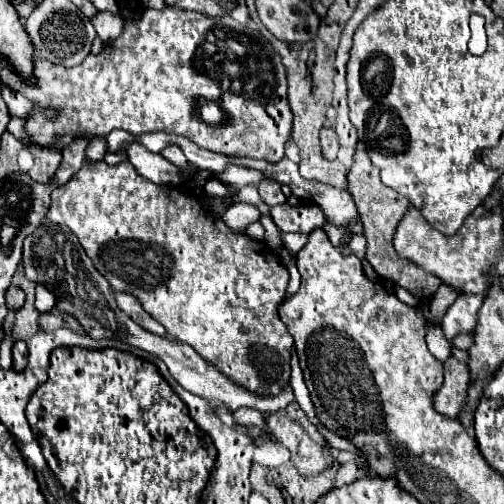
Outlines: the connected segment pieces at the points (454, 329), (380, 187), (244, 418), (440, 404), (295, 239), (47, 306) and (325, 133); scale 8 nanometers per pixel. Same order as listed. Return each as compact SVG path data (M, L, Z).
M461 294L455 300L455 304L447 310L447 314L441 322L441 328L443 328L449 344L453 342L455 334L459 334L459 332L471 334L475 330L477 314L479 314L483 300L485 300L485 296L481 296L481 294Z
M357 148L355 156L353 156L353 166L347 172L347 182L349 182L349 192L357 204L357 210L359 210L359 218L363 224L363 236L367 238L367 256L365 258L369 260L369 264L375 268L375 272L379 276L383 276L383 278L391 280L393 284L413 292L421 300L429 300L435 294L435 290L439 288L441 280L435 274L415 266L411 260L401 258L395 252L395 248L391 246L395 226L399 224L399 218L409 208L409 200L403 194L397 194L395 190L391 190L389 186L385 186L381 182L379 170L373 166L369 152L365 148Z
M239 410L239 414L233 414L233 416L235 416L235 422L237 424L243 424L243 426L255 424L261 430L265 430L265 426L267 426L265 418L259 418L259 414L255 414L255 410Z
M453 356L445 360L445 382L435 394L435 410L449 418L459 418L467 404L469 392L469 366Z
M283 232L281 237L284 242L284 246L289 249L289 252L293 255L296 255L297 252L299 252L299 250L307 243L308 235L301 233Z
M37 284L37 300L35 300L35 306L37 306L39 312L49 312L49 310L53 310L57 306L57 298L43 284Z
M323 128L321 134L321 148L323 148L323 158L327 160L335 160L337 158L337 150L339 150L339 142L337 142L337 132L331 128Z

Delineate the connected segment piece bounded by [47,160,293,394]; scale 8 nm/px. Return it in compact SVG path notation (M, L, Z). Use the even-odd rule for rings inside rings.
M103 160L95 162L95 164L83 164L83 168L65 184L53 190L51 194L51 208L47 218L53 224L65 224L67 228L73 230L73 234L79 238L81 246L85 248L87 256L93 260L95 268L107 278L107 282L111 284L113 290L123 290L127 294L133 294L135 298L139 298L139 302L143 304L143 308L161 324L165 326L167 334L173 338L179 338L181 342L193 346L195 350L199 350L199 354L211 362L213 366L217 366L219 370L223 370L223 374L227 374L227 378L231 378L233 382L239 382L241 386L247 386L247 390L255 390L255 392L263 392L263 394L279 394L279 390L283 390L283 382L289 382L291 376L291 366L289 366L289 358L291 358L291 348L293 348L293 338L289 336L285 324L279 320L277 314L277 306L285 296L285 288L289 284L289 270L281 264L279 256L275 254L275 250L271 250L269 246L265 246L263 242L255 242L253 238L249 238L243 232L235 232L231 230L221 216L217 216L215 212L211 212L203 202L195 200L193 196L185 196L183 192L179 192L175 186L155 186L153 182L149 182L147 178L143 178L133 166L131 162L121 162L117 166L109 166Z

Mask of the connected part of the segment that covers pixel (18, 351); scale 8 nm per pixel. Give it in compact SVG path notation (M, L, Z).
M23 340L13 344L13 370L27 368L27 344Z

